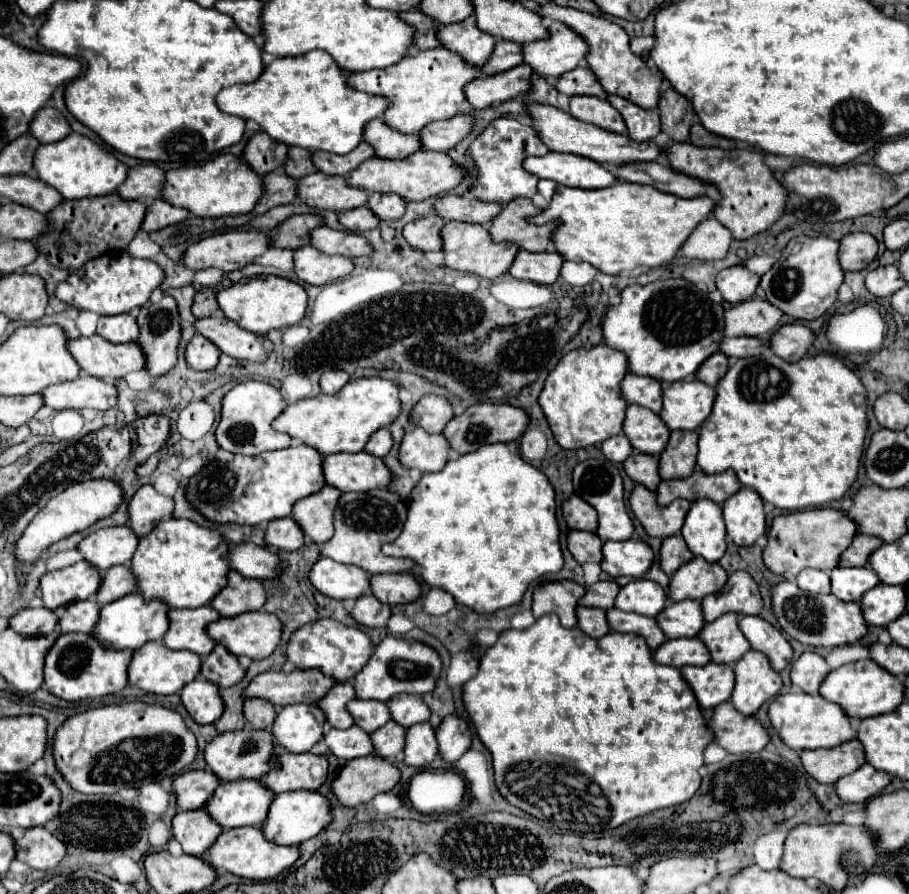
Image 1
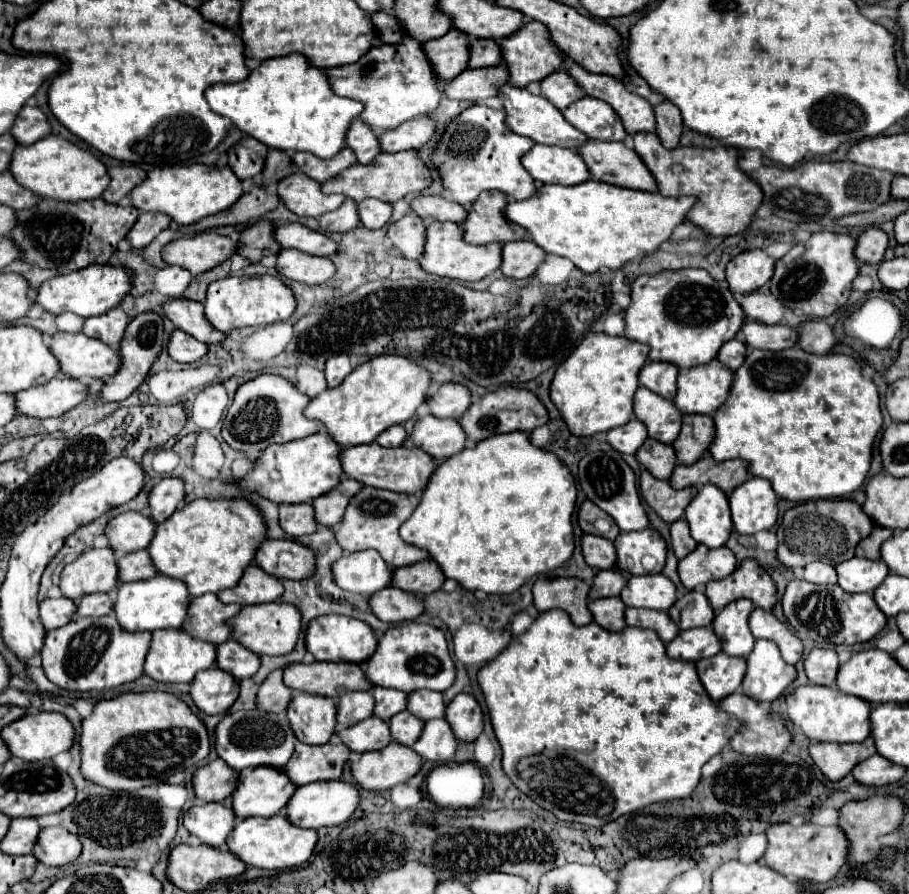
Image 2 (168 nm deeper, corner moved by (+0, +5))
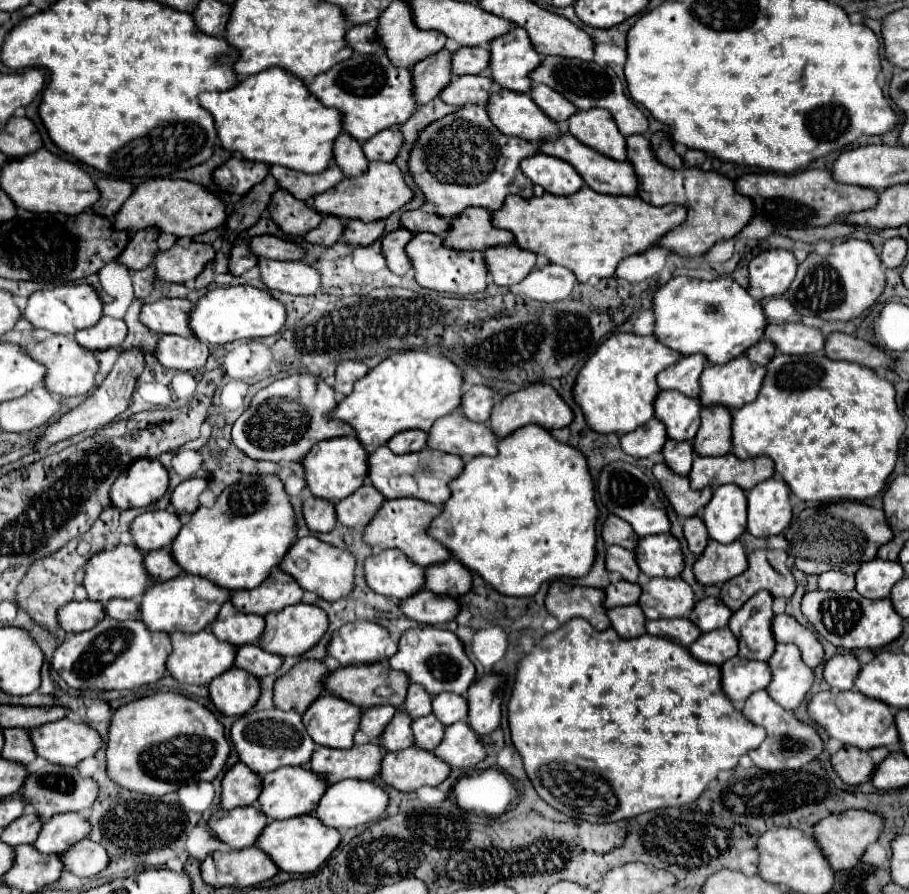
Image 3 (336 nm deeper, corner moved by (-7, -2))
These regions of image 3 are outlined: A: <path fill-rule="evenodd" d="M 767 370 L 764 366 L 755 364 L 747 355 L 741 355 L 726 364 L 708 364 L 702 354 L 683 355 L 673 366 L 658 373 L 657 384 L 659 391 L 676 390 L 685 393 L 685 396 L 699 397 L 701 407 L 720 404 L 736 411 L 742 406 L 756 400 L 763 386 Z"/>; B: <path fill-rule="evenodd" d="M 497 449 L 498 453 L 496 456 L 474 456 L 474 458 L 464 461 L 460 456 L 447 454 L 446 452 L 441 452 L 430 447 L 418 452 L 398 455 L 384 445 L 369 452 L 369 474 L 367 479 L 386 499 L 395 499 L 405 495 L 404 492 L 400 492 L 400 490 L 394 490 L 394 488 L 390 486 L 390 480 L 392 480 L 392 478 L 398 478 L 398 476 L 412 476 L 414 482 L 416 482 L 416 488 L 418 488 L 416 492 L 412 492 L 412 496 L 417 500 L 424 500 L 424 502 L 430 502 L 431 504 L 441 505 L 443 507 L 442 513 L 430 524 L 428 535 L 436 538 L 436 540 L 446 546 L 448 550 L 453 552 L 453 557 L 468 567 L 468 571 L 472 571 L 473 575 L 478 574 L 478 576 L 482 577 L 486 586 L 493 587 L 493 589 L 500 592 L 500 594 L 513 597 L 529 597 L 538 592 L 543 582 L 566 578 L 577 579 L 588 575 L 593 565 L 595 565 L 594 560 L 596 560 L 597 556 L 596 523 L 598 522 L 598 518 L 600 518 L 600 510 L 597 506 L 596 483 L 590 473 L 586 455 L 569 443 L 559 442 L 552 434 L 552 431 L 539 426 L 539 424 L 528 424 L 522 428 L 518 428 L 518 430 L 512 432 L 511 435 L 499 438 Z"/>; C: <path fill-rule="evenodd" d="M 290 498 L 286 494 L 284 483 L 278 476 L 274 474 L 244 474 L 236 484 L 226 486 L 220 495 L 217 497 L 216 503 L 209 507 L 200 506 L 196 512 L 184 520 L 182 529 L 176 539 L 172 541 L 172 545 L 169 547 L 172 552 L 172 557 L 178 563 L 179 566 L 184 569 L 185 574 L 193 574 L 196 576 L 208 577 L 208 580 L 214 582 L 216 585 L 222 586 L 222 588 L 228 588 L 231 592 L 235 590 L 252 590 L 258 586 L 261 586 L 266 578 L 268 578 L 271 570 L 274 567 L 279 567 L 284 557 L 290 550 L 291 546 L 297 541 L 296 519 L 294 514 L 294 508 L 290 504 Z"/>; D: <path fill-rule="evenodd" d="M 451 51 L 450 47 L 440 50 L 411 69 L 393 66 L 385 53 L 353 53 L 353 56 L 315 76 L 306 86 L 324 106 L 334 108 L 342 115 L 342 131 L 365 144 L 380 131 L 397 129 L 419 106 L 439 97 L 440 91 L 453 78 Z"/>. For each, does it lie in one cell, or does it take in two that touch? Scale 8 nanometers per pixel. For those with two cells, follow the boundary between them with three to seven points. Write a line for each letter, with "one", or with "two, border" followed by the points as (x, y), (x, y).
A: two, border (708, 364), (702, 370), (698, 380), (700, 384), (699, 396)
B: two, border (465, 461), (462, 471), (448, 485), (450, 491), (449, 498), (442, 506)
C: one
D: two, border (411, 69), (411, 92), (419, 105)

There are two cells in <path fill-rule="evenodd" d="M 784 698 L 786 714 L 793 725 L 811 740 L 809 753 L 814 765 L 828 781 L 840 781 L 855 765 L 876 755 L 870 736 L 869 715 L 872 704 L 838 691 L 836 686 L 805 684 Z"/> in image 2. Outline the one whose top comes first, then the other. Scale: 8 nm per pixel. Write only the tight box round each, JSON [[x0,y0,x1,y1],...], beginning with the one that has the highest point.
[[783,683,873,743],[809,736,877,782]]

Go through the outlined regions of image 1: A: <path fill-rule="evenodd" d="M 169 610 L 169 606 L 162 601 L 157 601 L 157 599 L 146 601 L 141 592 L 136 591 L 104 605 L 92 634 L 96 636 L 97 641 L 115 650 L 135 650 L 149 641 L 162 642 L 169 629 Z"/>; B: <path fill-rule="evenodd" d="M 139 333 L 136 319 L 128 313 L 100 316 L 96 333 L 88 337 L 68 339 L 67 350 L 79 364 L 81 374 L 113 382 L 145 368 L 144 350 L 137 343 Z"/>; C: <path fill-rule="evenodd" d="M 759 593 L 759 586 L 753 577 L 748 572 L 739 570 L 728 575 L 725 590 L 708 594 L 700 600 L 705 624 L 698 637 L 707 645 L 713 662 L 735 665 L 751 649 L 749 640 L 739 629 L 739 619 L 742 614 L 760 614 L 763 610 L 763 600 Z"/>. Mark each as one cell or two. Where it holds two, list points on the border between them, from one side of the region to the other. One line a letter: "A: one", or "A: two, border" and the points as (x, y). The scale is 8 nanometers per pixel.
A: one
B: two, border (96, 333), (113, 343), (136, 341)
C: two, border (740, 614), (738, 612), (726, 612), (715, 620), (705, 623)

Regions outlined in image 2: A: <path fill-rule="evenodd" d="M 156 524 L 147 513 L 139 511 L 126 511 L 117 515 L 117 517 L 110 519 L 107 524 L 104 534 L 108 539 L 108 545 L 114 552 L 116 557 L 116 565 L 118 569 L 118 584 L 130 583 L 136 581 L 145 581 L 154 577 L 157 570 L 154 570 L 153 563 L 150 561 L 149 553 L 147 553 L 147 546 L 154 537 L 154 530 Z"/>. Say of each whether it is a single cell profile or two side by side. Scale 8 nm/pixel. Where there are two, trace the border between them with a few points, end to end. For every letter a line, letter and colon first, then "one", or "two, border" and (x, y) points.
A: two, border (146, 550), (141, 549), (116, 555)

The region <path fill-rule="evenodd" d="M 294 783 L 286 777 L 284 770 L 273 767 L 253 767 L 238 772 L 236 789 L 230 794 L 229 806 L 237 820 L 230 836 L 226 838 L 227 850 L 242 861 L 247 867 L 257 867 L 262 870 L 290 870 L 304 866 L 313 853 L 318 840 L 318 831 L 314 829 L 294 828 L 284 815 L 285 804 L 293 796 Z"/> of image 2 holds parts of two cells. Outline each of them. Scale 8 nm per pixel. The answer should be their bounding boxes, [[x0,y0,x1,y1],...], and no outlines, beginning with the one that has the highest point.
[[228,767,295,821],[226,812,318,870]]

